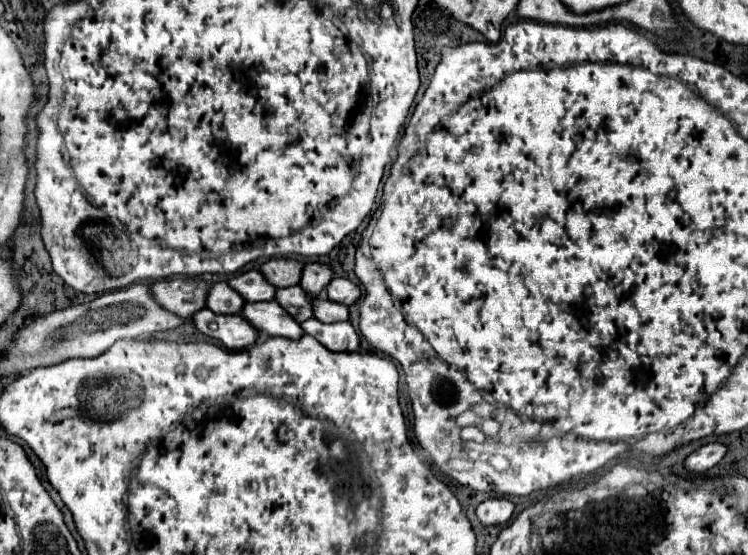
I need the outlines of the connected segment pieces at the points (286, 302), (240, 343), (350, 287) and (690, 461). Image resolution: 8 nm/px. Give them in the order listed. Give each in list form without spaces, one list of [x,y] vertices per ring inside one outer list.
[[[301,286],[293,288],[281,288],[277,290],[275,298],[297,322],[305,322],[313,318],[313,296],[309,296]]]
[[[209,308],[199,310],[193,316],[193,324],[199,332],[219,340],[227,348],[241,350],[257,342],[259,330],[253,328],[243,316],[221,316],[213,314]]]
[[[333,278],[327,286],[327,298],[333,302],[341,302],[345,306],[351,306],[359,300],[361,290],[357,284],[353,284],[347,278]]]
[[[719,442],[705,444],[705,446],[701,446],[699,450],[695,450],[693,454],[687,456],[685,466],[691,472],[705,472],[705,470],[713,468],[725,454],[727,454],[727,446],[725,444],[719,444]]]

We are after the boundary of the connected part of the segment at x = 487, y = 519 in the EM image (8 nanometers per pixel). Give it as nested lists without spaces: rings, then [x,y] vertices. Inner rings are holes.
[[[485,498],[477,506],[477,518],[483,524],[505,524],[513,514],[513,502],[507,498]]]

